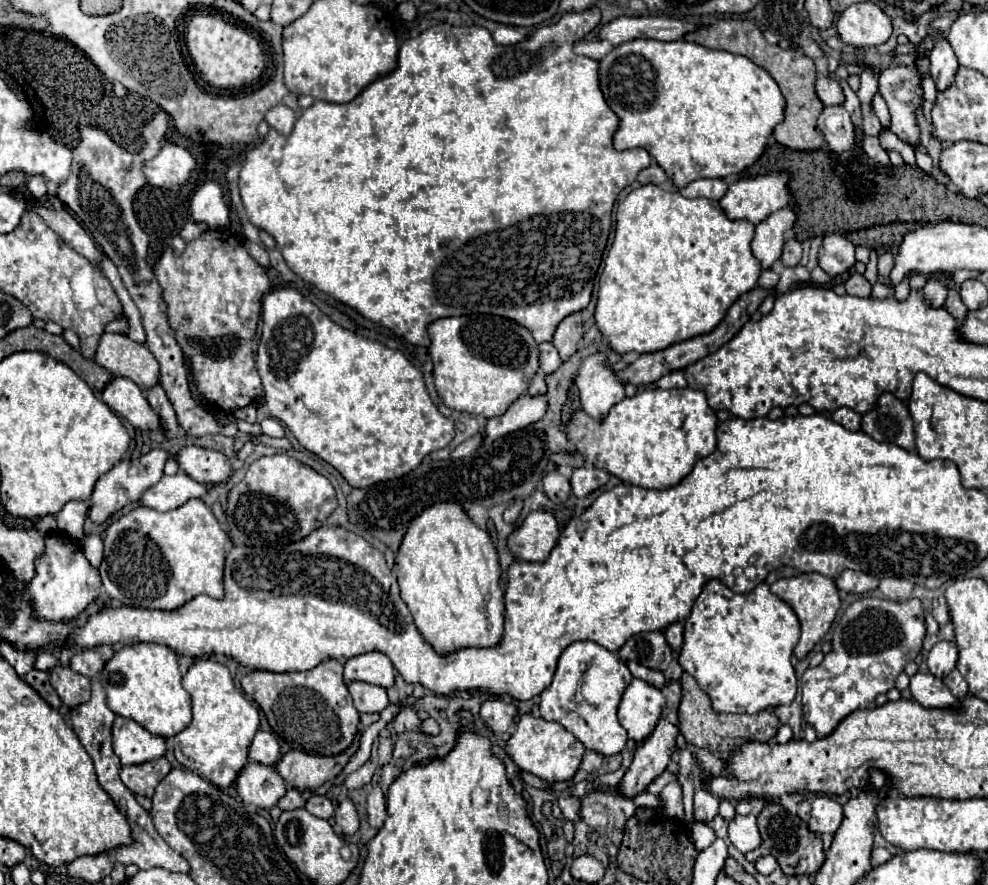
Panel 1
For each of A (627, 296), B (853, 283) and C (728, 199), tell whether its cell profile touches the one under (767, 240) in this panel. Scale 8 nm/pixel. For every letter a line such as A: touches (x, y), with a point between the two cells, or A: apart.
A: touches (751, 249)
B: apart
C: touches (771, 213)

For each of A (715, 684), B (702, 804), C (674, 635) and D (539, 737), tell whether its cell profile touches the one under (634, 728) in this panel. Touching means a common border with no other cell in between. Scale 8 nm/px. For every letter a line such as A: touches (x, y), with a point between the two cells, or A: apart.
A: apart
B: apart
C: apart
D: apart

